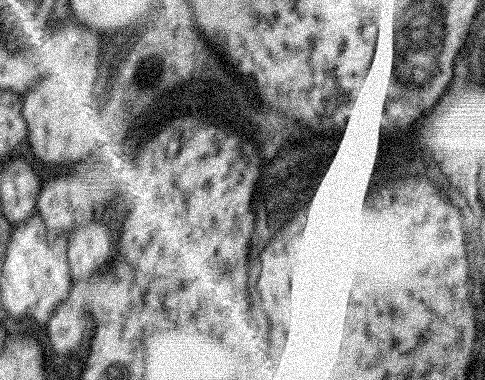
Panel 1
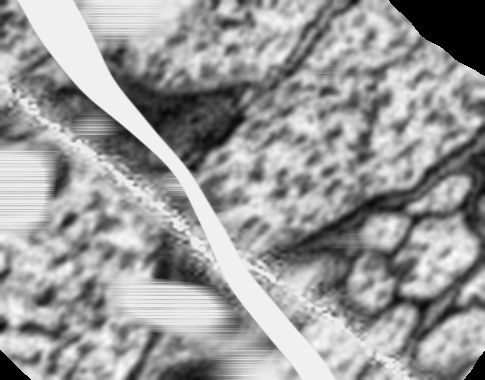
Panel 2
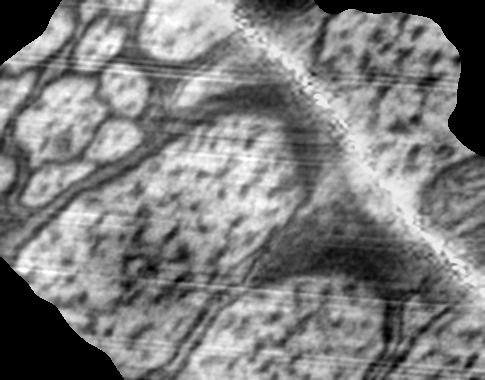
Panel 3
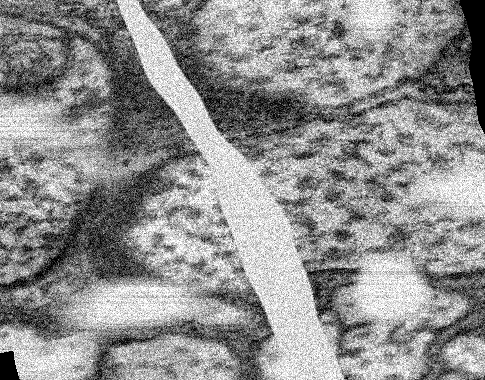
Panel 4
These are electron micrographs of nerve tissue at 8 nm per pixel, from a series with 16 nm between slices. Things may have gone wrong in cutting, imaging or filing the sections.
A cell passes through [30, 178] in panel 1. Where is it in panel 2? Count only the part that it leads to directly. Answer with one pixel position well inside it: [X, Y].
[387, 334]

